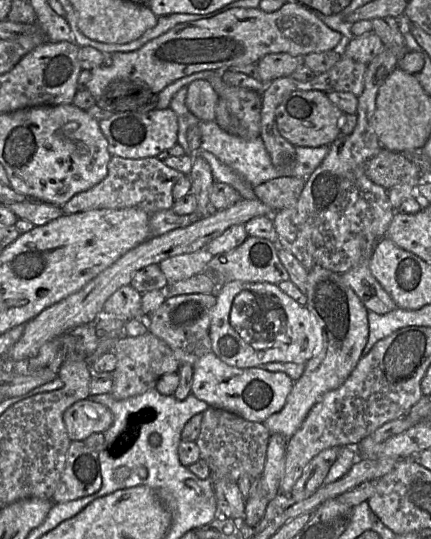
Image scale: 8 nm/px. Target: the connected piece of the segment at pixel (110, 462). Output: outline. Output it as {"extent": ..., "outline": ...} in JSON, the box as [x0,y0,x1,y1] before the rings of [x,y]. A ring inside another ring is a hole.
{"extent":[89,388,212,505],"outline":[[[156,388],[124,400],[115,399],[112,393],[90,394],[89,398],[108,407],[114,416],[111,427],[104,432],[103,449],[99,452],[100,467],[106,466],[107,473],[113,480],[116,471],[121,467],[126,467],[126,463],[134,463],[138,466],[124,480],[115,479],[115,484],[123,483],[124,488],[146,485],[157,493],[165,505],[167,499],[179,496],[182,483],[185,488],[187,485],[194,488],[198,494],[202,492],[194,482],[195,480],[198,480],[199,485],[212,486],[210,479],[201,479],[188,467],[182,465],[178,455],[178,446],[182,441],[182,430],[185,424],[191,417],[198,413],[204,413],[210,407],[206,402],[199,400],[193,393],[190,393],[184,400],[178,400],[174,395],[161,394]],[[153,433],[158,434],[161,438],[158,446],[152,446],[149,442],[149,437]],[[122,436],[125,436],[124,439],[116,442],[116,439]],[[112,449],[114,451],[121,450],[121,453],[112,453]],[[139,467],[147,469],[146,478],[142,478],[138,474]]]}

